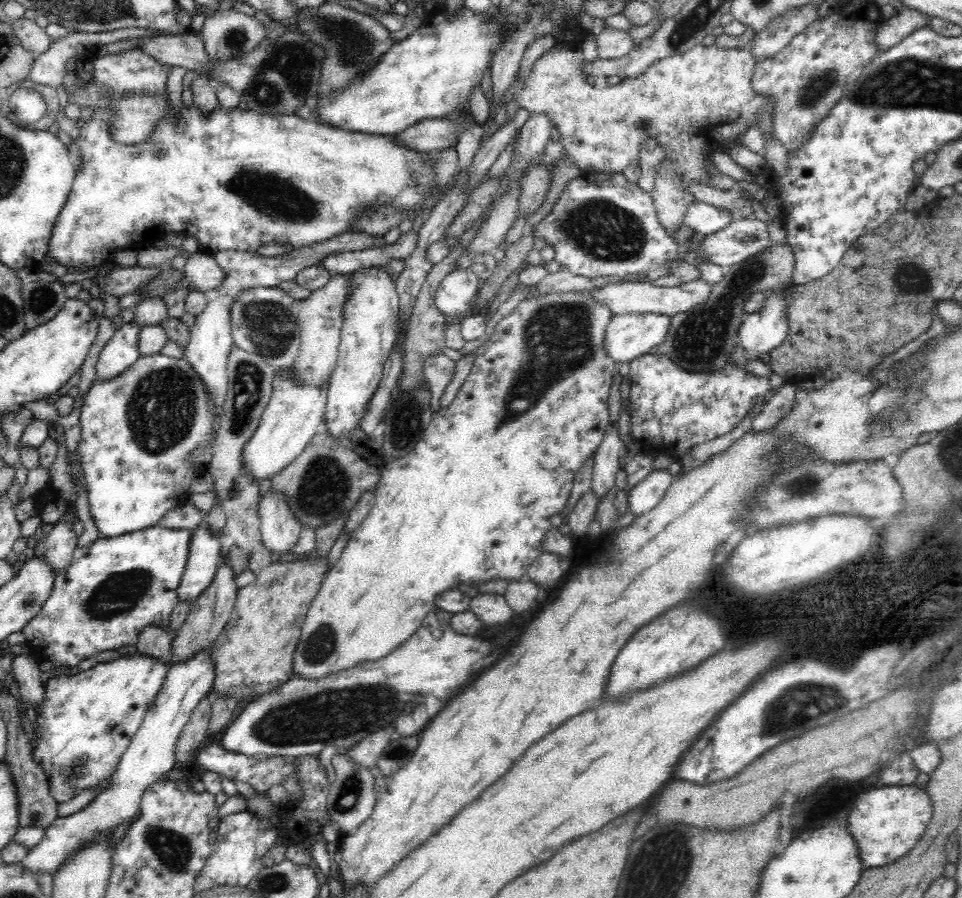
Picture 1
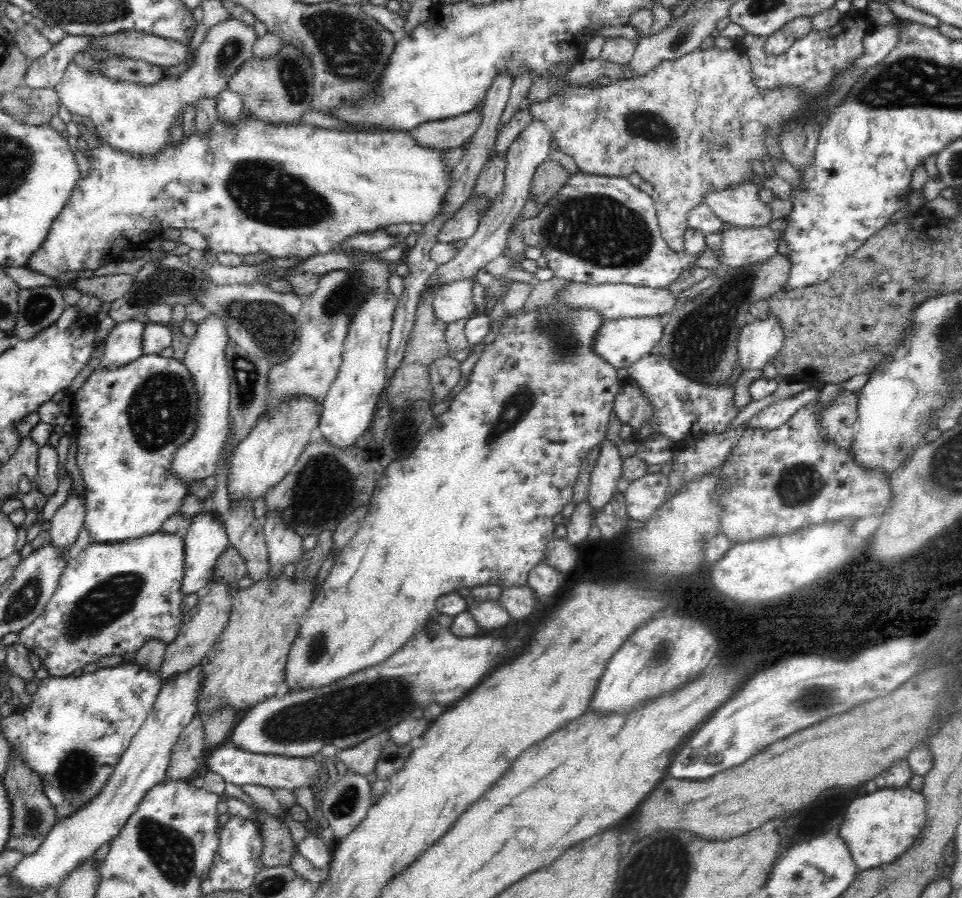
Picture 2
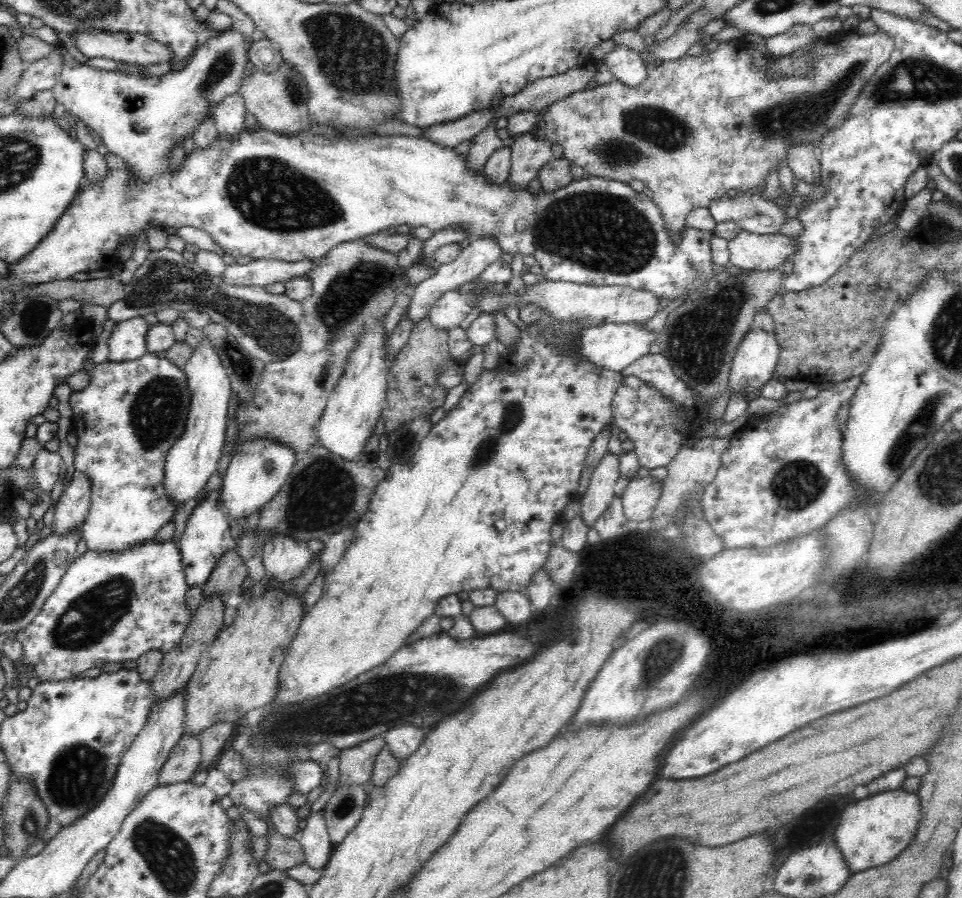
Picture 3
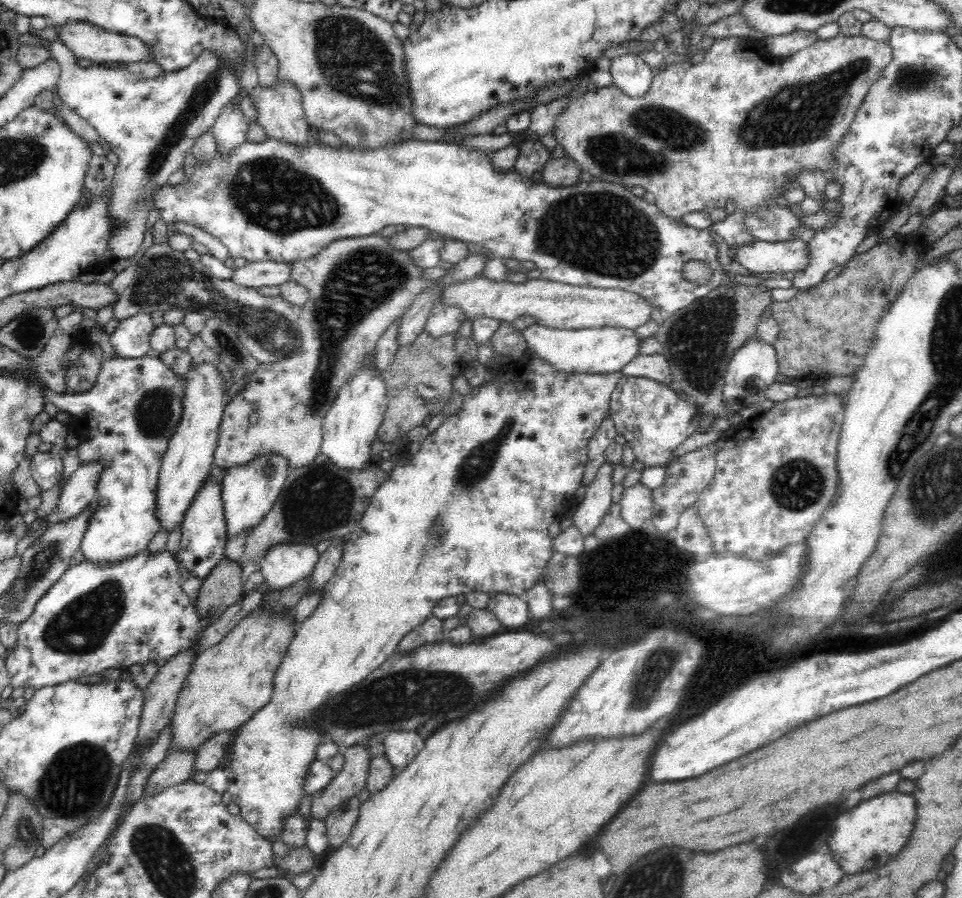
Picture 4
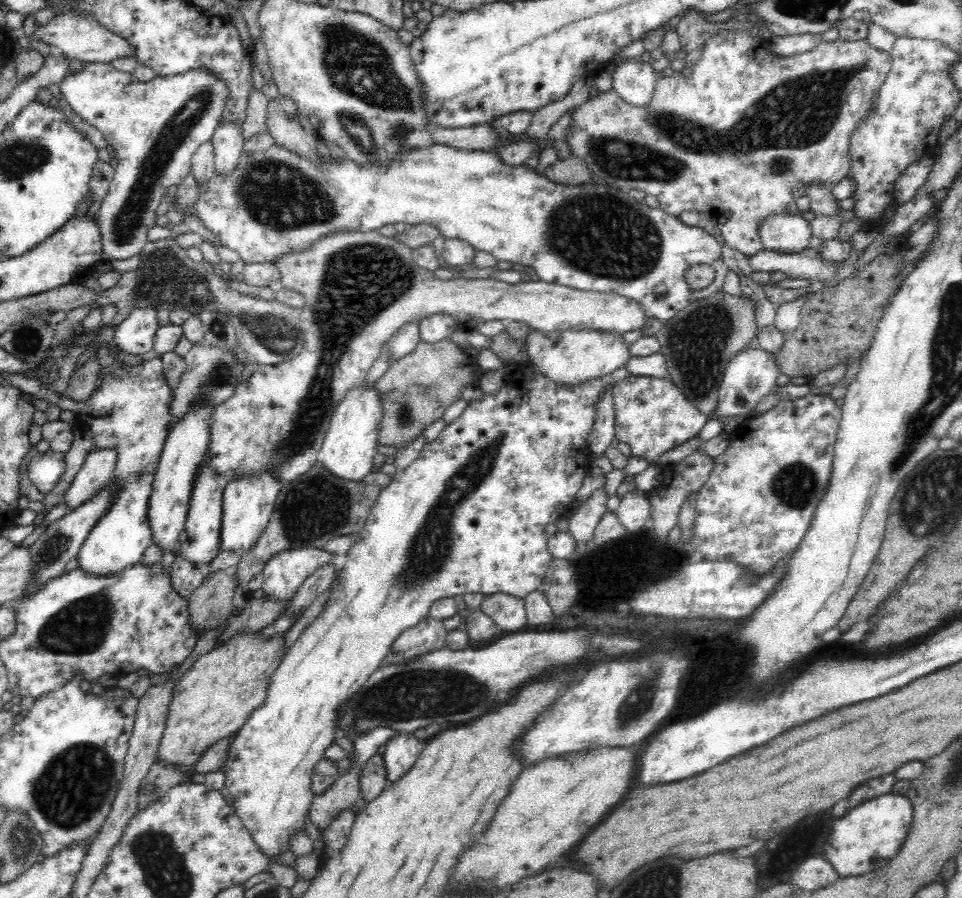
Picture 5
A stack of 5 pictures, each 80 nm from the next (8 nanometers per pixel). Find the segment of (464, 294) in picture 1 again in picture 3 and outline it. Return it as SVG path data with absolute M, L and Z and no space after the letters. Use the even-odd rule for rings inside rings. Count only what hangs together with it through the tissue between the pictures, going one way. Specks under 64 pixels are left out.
M454 289L445 292L432 305L428 317L432 327L449 332L453 328L458 328L470 311L466 297L458 289Z

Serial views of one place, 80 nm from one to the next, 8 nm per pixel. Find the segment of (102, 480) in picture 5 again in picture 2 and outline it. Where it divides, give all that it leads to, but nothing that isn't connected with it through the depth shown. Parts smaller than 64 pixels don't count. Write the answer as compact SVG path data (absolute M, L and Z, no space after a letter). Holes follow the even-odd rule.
M71 488L66 501L56 510L50 519L51 543L57 548L75 547L76 537L80 528L84 526L87 506L85 490L78 491Z

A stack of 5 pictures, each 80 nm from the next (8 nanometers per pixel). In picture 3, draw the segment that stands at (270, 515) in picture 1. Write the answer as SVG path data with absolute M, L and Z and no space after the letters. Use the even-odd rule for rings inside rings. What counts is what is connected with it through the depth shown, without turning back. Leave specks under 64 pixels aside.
M284 535L266 537L261 556L265 576L280 583L298 578L308 566L312 566L314 560L307 542L296 541Z

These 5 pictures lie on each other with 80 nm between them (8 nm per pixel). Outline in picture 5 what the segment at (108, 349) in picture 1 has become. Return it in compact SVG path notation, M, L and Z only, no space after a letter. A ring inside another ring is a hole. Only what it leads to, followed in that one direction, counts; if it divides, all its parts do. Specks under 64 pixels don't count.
M134 308L116 327L114 342L128 354L144 355L154 348L156 331L161 327L158 310Z

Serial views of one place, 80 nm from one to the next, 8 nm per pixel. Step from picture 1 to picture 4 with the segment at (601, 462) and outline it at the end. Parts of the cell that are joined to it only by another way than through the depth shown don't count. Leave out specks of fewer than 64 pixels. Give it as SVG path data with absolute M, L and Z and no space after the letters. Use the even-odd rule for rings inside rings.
M606 461L587 488L585 498L575 503L572 524L584 538L594 534L612 504L612 470L613 464Z

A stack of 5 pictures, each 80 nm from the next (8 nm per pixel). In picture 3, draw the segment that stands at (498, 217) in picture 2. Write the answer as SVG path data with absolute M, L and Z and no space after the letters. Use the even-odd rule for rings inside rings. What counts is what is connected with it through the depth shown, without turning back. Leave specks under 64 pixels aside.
M530 131L516 137L511 150L512 162L507 182L516 190L528 186L528 182L538 176L542 166L554 159L552 144L532 136ZM474 237L470 238L470 245L467 248L463 248L462 252L452 262L448 264L438 265L436 274L432 275L427 280L418 283L412 290L410 302L408 304L407 312L408 321L412 323L412 329L423 319L428 317L432 305L449 290L456 289L456 286L460 286L466 282L476 280L482 271L495 260L498 260L502 256L500 246L496 239L490 239L490 237Z

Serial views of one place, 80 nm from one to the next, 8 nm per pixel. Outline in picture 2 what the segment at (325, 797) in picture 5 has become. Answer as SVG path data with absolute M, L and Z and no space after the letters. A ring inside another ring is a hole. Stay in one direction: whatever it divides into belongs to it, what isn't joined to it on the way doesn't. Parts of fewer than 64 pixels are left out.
M384 731L359 742L352 748L338 750L336 758L340 768L350 771L350 773L368 776L371 772L375 772L378 758L388 741L388 733Z

